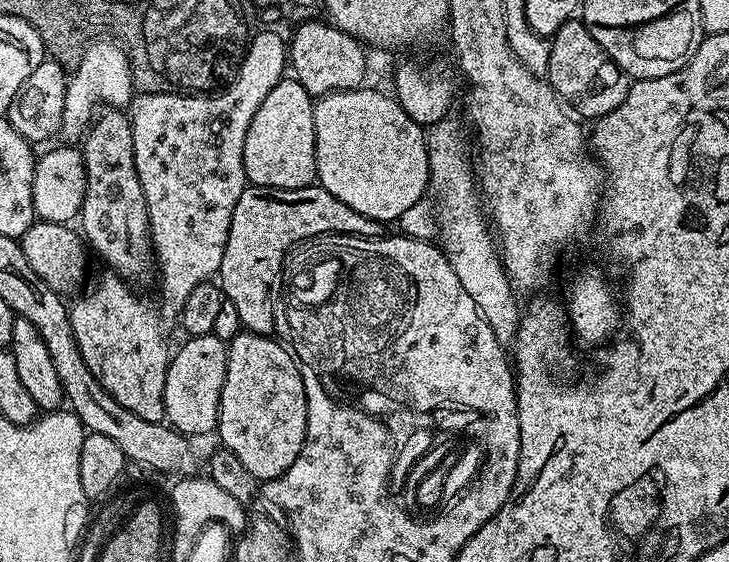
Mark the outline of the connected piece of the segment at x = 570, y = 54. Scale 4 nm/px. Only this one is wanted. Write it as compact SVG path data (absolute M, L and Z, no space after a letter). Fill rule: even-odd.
M580 18L568 20L550 37L546 79L561 101L580 118L599 118L622 106L630 83L629 77L608 57L606 50L598 46Z

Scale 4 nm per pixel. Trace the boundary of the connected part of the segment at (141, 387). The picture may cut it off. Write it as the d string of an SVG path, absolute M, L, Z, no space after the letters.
M107 275L102 277L85 296L77 295L75 297L77 300L71 301L68 317L70 326L74 330L74 342L78 342L78 350L90 374L94 374L100 385L118 402L122 402L126 410L138 414L138 418L146 422L161 422L165 419L164 387L170 359L168 328L154 305L147 304L140 296L135 296L132 293L135 291L118 275Z

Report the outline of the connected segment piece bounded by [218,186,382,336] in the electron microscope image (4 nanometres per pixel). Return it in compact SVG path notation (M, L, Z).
M319 186L294 190L245 187L242 198L238 198L238 206L234 206L234 218L230 218L230 234L222 254L218 287L224 299L238 310L238 318L247 331L272 336L276 332L274 312L284 257L297 244L311 237L334 232L349 235L362 232L364 238L374 239L381 235L380 228L381 221L350 210L346 202L338 202L334 194Z

